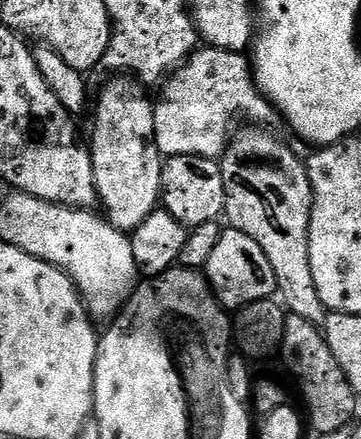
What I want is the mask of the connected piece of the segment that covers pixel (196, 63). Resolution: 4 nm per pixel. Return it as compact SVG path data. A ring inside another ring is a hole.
M197 49L196 53L168 75L159 87L160 99L154 102L154 136L156 147L164 158L174 156L202 156L219 159L228 147L233 133L232 118L241 114L248 124L268 124L274 118L274 107L260 92L256 84L252 63L243 53L234 50Z

